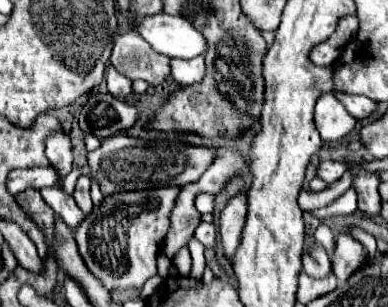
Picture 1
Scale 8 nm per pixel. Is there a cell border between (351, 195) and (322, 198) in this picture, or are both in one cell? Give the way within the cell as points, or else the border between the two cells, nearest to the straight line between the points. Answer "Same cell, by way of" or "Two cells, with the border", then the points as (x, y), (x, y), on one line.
Two cells, with the border (308, 212), (309, 210), (317, 210), (329, 206), (331, 203), (340, 198), (345, 192), (347, 192), (351, 187), (353, 187)

